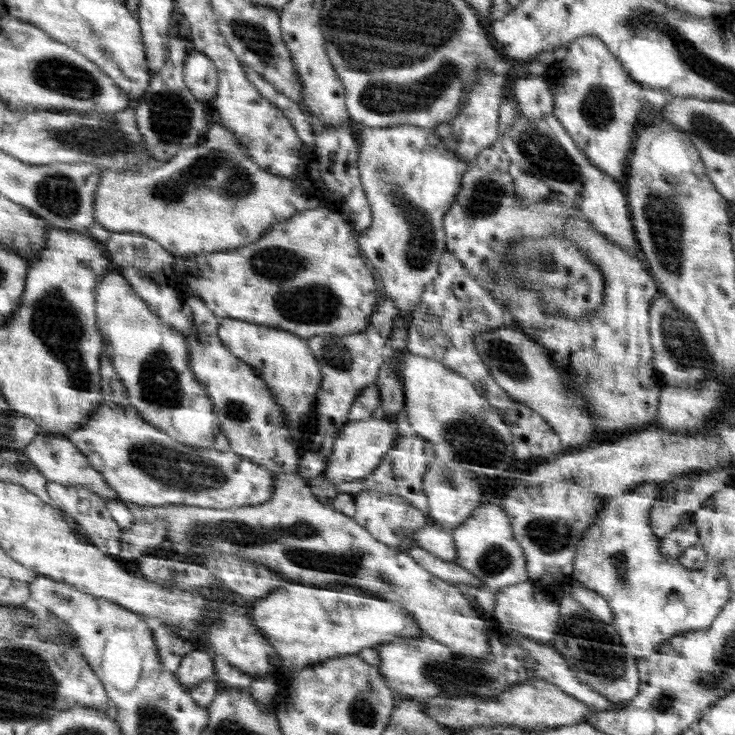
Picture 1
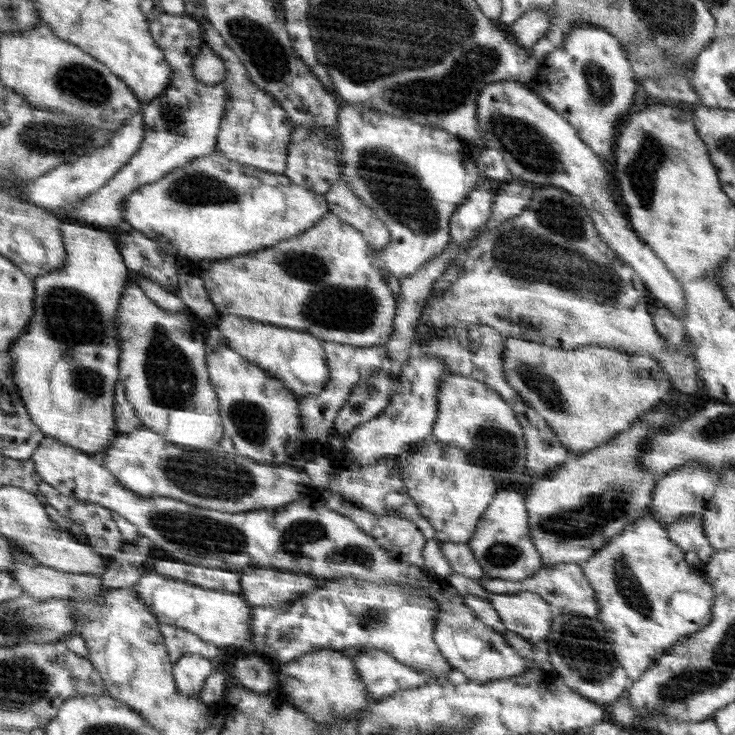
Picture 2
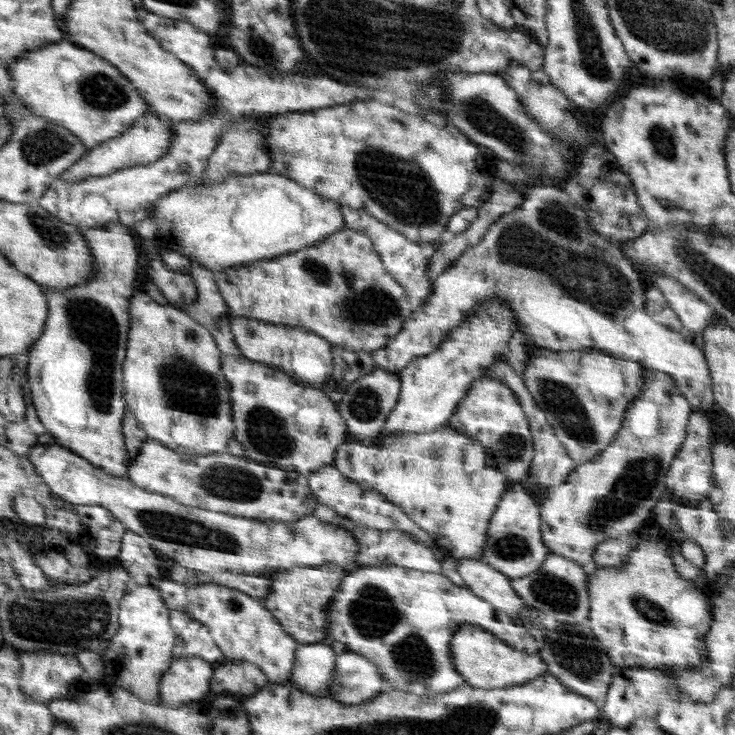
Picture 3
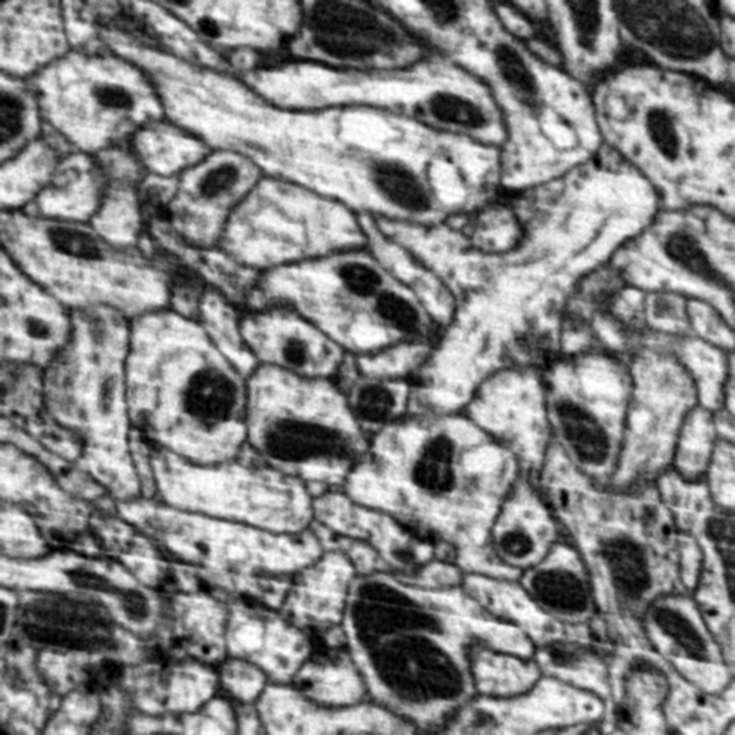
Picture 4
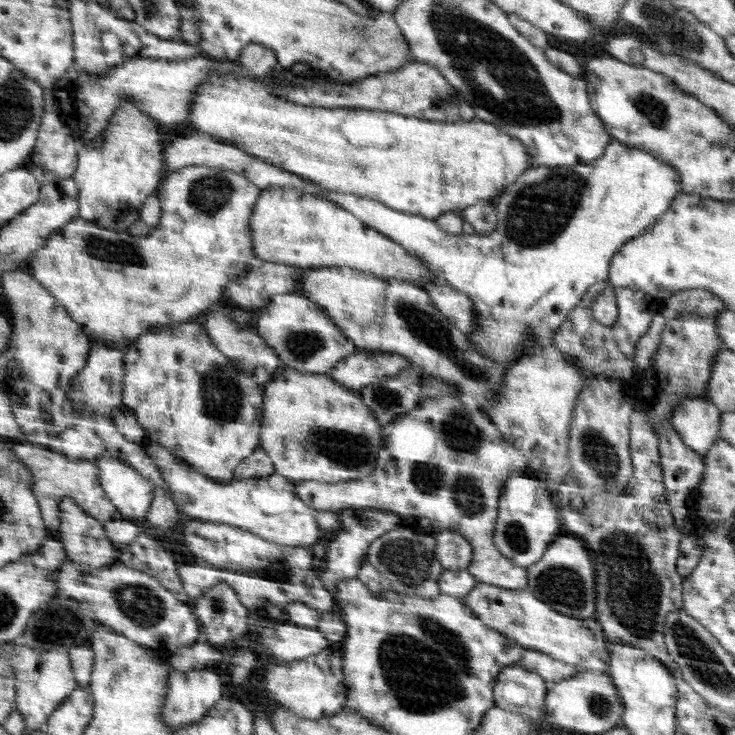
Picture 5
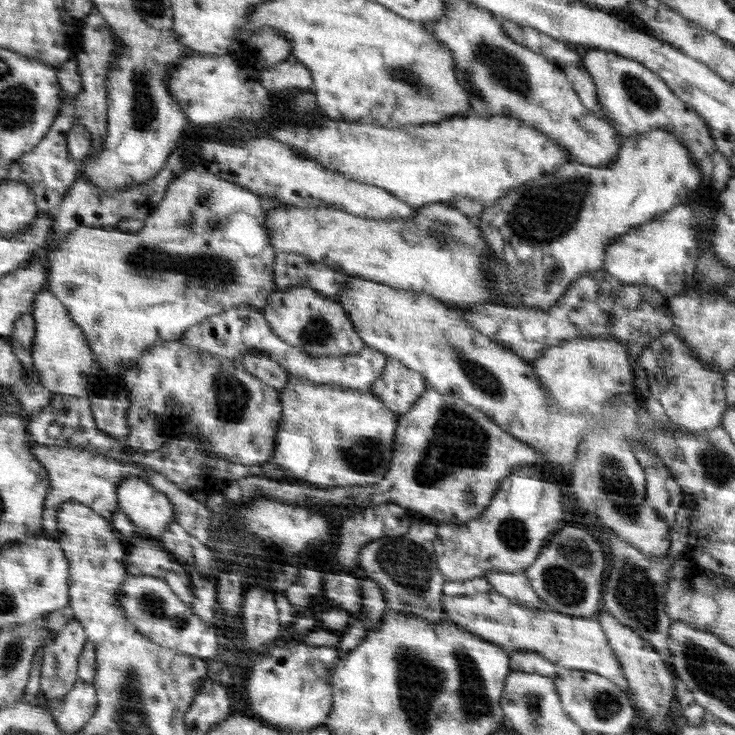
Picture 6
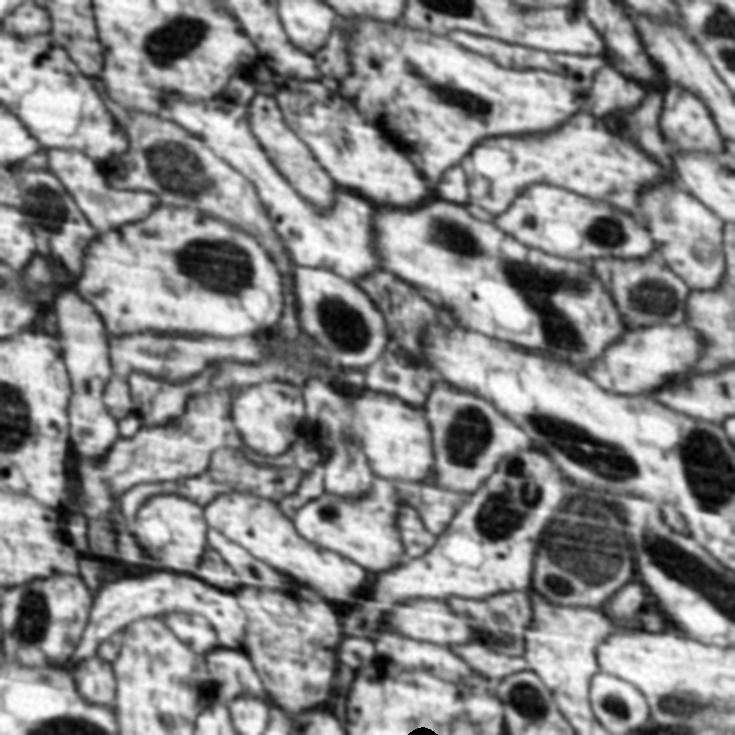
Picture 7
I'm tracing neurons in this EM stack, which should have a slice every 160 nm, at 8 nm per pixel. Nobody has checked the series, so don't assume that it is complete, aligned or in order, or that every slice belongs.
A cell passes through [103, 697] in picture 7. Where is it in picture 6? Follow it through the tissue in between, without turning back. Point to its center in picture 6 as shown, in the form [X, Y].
[75, 710]

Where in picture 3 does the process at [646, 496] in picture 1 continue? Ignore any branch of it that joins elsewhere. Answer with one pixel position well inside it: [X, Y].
[646, 615]

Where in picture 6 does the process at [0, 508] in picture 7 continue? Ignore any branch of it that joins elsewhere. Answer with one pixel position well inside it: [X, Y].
[22, 582]

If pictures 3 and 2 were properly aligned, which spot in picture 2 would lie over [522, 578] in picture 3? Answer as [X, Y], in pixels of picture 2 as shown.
[522, 578]

